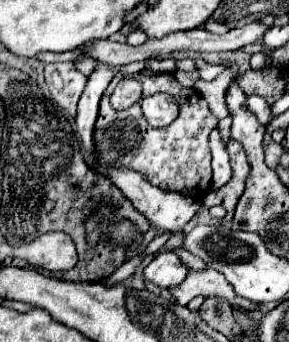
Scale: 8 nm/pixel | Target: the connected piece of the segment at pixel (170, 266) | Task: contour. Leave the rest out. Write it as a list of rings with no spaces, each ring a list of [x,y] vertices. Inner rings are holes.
[[[161,251],[145,269],[145,281],[157,287],[171,287],[179,285],[187,277],[187,267],[179,261],[179,257],[171,251]]]

